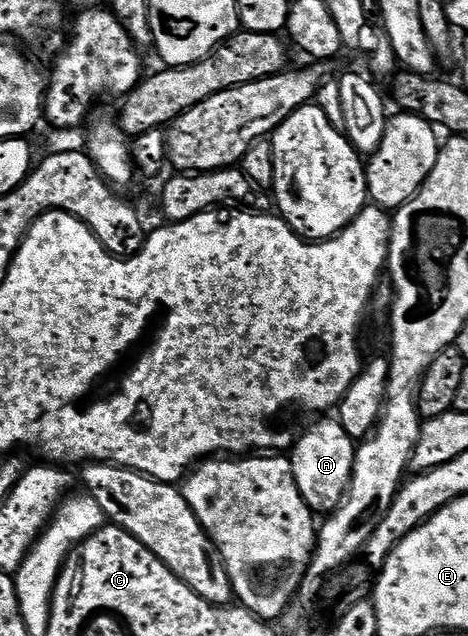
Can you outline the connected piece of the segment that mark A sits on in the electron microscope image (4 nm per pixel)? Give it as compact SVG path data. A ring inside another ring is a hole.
M325 416L314 421L317 423L306 434L304 431L291 447L295 484L303 500L309 505L309 509L314 512L336 510L337 505L343 501L346 492L349 491L349 483L355 478L353 468L357 459L355 439L347 436L347 432L336 417L329 417L333 416Z

